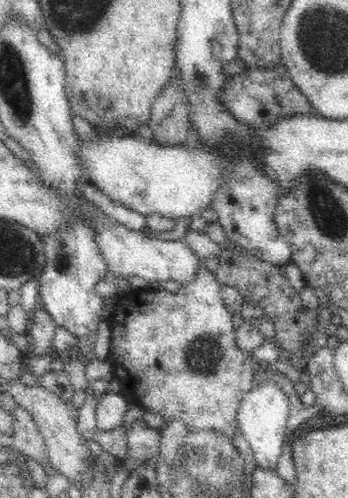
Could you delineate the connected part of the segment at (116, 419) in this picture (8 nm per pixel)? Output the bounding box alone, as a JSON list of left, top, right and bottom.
[95,392,128,433]

